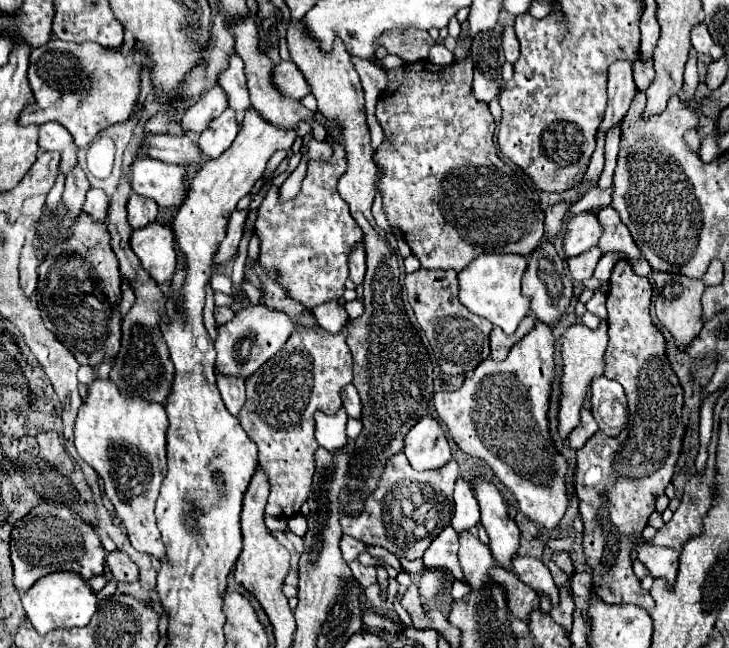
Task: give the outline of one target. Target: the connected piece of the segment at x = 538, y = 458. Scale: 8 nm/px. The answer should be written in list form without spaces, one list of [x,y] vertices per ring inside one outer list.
[[[537,322],[535,328],[517,342],[503,362],[485,360],[481,362],[471,378],[465,378],[463,386],[455,392],[437,392],[433,396],[435,410],[443,424],[447,424],[451,438],[461,448],[461,452],[483,460],[495,472],[495,478],[515,496],[519,510],[531,520],[539,522],[543,528],[553,530],[559,526],[567,506],[567,476],[569,464],[563,454],[557,452],[551,430],[549,430],[549,398],[555,380],[555,338],[547,324]]]

